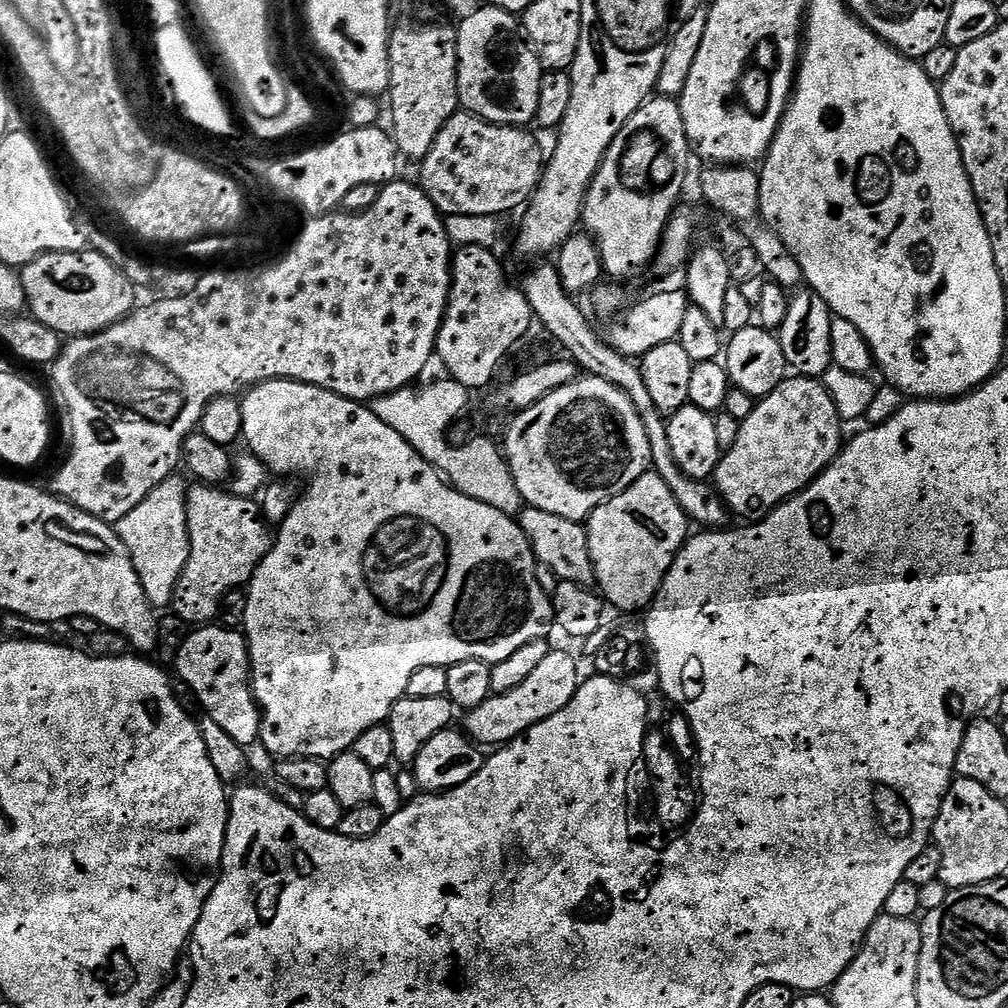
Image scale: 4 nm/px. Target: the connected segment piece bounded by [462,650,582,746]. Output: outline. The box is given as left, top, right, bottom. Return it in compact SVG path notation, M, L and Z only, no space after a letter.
M550 650L541 664L528 675L526 682L521 682L505 692L497 692L488 697L482 706L471 709L462 725L463 731L477 745L497 744L503 746L527 734L530 726L558 714L574 698L580 688L582 675L576 660L568 652Z

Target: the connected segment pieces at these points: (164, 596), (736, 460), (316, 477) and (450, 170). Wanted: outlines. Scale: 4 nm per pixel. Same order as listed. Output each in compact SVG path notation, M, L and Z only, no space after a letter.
M180 474L166 478L166 482L158 485L142 503L130 510L130 514L126 514L126 518L115 525L120 541L134 562L134 570L138 570L142 590L146 590L146 598L156 610L167 609L171 605L176 583L188 561L186 506L189 485L184 484L183 479L185 477Z
M792 374L771 392L756 400L756 409L750 418L741 420L738 438L720 457L714 473L714 487L723 498L729 513L745 516L752 522L763 518L779 504L797 496L808 484L812 484L836 461L842 447L840 440L842 421L830 394L819 379Z
M267 380L243 393L240 405L244 423L242 440L248 443L247 451L257 456L269 473L277 477L305 476L308 479L308 485L304 492L302 488L302 495L288 511L288 517L279 524L272 548L246 585L248 597L244 600L242 631L248 642L252 693L260 706L259 743L264 744L270 755L280 760L290 760L293 756L309 756L325 762L333 760L338 754L349 751L370 726L387 721L390 710L408 695L406 685L414 670L422 670L422 666L449 668L454 662L466 662L470 658L494 665L510 658L510 654L526 646L526 642L543 640L549 635L548 631L553 631L552 598L538 586L538 561L519 523L502 514L502 510L486 506L486 502L462 495L436 471L435 466L418 454L418 450L414 450L414 446L410 446L410 442L406 442L406 438L402 438L402 434L398 434L398 430L386 426L367 403L342 398L330 390L297 380Z
M458 110L449 118L446 126L442 126L438 138L434 138L434 146L430 146L430 154L426 154L419 165L418 183L430 202L434 202L434 206L445 217L458 214L503 217L504 212L523 209L536 193L546 163L546 152L540 149L535 134L528 131L532 130L524 126L491 124L467 110Z

